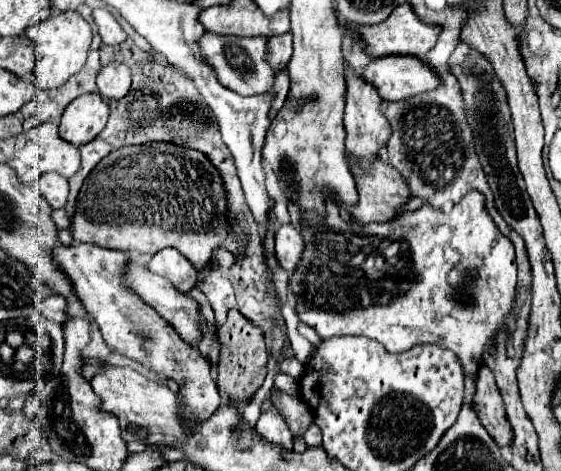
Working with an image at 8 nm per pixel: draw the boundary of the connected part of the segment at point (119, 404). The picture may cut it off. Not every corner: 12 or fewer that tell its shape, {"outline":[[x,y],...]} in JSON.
{"outline":[[130,367],[90,379],[124,441],[180,437],[176,393]]}

